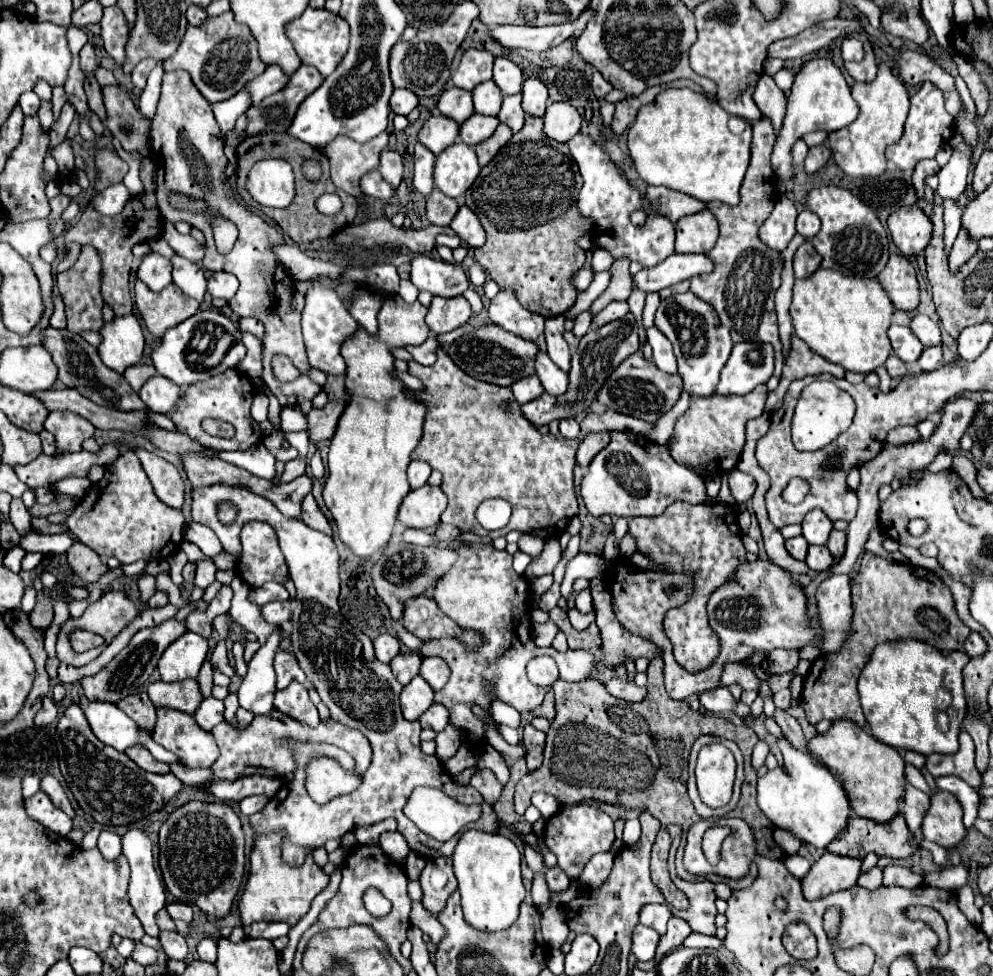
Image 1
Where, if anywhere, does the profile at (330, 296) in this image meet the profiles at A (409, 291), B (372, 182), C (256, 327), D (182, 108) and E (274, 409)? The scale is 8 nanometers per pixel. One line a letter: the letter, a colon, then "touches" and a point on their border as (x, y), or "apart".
A: apart
B: apart
C: apart
D: touches (303, 341)
E: apart

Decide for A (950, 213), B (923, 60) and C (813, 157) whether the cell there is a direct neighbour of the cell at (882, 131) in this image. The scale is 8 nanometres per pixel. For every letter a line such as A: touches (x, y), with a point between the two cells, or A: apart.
A: apart
B: touches (901, 79)
C: touches (830, 148)

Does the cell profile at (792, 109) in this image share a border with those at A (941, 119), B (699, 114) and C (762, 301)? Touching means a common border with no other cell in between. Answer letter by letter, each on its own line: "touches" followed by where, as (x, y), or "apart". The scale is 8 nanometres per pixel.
A: apart
B: apart
C: touches (772, 168)

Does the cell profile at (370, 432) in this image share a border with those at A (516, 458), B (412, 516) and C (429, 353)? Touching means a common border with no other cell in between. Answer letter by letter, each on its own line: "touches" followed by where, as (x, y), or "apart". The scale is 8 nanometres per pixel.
A: touches (423, 422)
B: touches (400, 504)
C: touches (418, 343)

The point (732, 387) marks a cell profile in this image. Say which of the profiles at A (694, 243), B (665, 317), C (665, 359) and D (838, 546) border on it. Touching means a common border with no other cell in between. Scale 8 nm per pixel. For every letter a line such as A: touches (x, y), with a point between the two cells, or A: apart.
A: apart
B: touches (722, 368)
C: apart
D: apart

